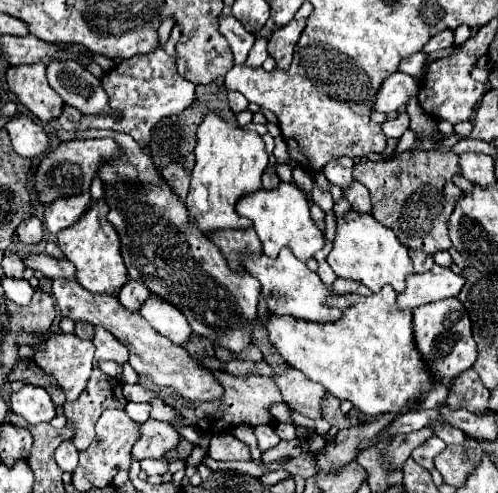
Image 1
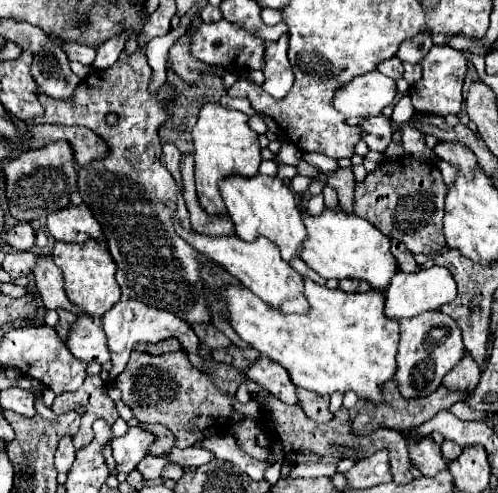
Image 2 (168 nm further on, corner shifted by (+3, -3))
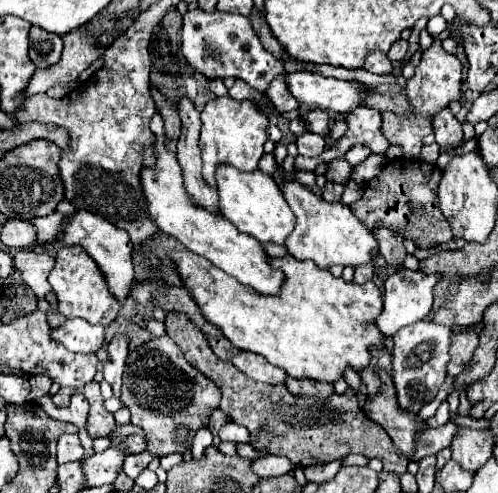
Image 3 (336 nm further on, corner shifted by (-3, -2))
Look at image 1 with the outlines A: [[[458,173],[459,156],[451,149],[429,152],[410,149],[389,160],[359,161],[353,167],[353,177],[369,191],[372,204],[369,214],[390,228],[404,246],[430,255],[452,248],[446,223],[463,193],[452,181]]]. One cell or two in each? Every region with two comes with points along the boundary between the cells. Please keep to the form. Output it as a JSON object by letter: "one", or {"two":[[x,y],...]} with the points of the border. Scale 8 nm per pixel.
{"A":"one"}

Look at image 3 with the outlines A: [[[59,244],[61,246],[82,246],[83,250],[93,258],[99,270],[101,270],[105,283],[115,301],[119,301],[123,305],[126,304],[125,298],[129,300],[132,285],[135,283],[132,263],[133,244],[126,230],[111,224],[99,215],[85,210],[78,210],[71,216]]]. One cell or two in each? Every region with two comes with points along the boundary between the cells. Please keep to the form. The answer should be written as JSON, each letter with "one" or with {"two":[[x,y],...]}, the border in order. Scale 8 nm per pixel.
{"A":"one"}

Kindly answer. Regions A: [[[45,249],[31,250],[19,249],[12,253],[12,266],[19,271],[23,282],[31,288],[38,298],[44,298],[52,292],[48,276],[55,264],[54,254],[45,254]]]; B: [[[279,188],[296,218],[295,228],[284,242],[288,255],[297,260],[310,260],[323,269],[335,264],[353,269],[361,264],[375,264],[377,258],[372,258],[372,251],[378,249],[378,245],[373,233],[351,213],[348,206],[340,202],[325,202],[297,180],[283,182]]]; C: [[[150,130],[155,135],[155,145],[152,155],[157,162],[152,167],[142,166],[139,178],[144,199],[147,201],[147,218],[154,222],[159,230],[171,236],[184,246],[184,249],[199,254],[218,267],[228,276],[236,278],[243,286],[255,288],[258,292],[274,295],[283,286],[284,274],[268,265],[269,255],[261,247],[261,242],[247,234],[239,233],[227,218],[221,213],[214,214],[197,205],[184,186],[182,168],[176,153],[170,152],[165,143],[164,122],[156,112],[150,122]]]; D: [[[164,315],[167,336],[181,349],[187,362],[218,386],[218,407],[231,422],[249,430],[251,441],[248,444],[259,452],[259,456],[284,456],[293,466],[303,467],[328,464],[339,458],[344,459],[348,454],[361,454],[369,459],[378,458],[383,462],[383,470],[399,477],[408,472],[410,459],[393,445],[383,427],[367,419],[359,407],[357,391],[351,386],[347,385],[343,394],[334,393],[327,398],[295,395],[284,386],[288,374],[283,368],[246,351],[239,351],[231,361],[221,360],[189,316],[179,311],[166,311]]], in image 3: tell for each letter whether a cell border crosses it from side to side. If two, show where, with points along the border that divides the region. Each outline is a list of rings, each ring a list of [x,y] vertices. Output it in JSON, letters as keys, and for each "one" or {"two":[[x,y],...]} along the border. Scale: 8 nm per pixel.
{"A":"one","B":"one","C":"one","D":{"two":[[231,361],[230,363],[240,372],[253,380],[272,384],[281,383],[283,385]]}}

